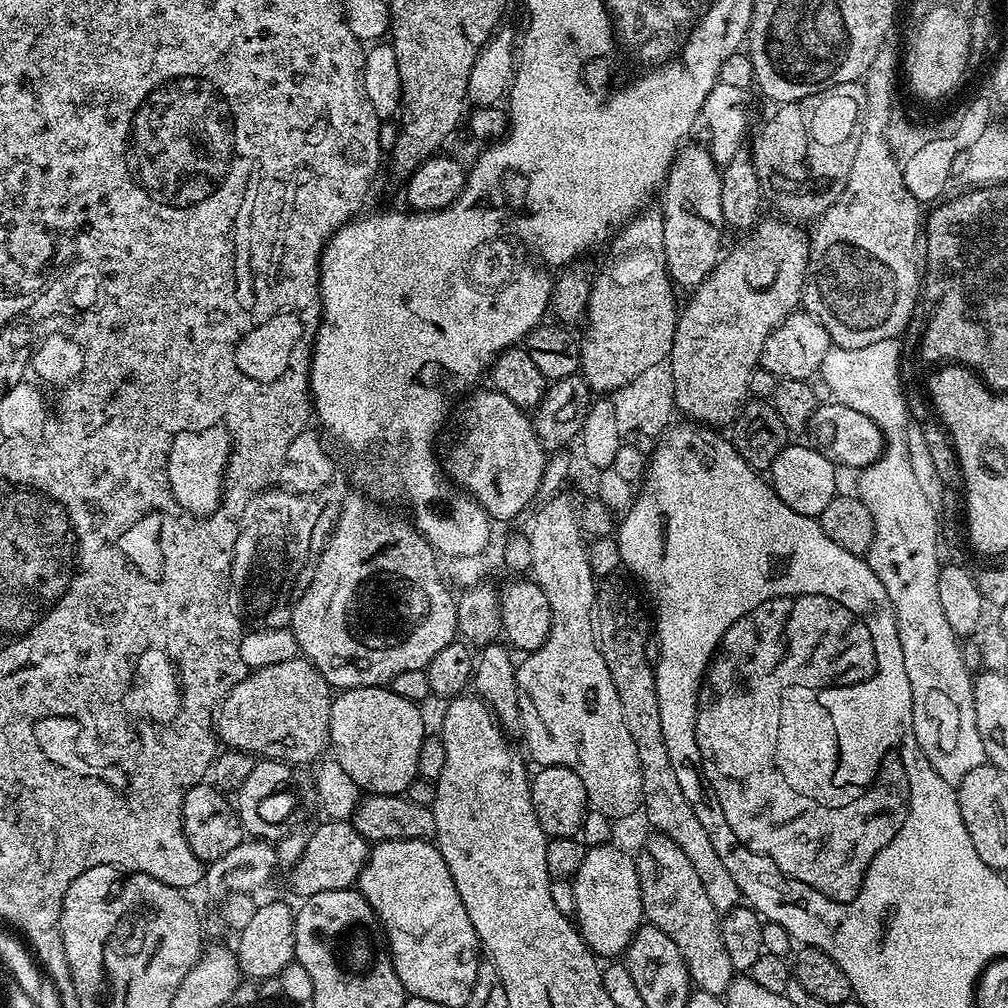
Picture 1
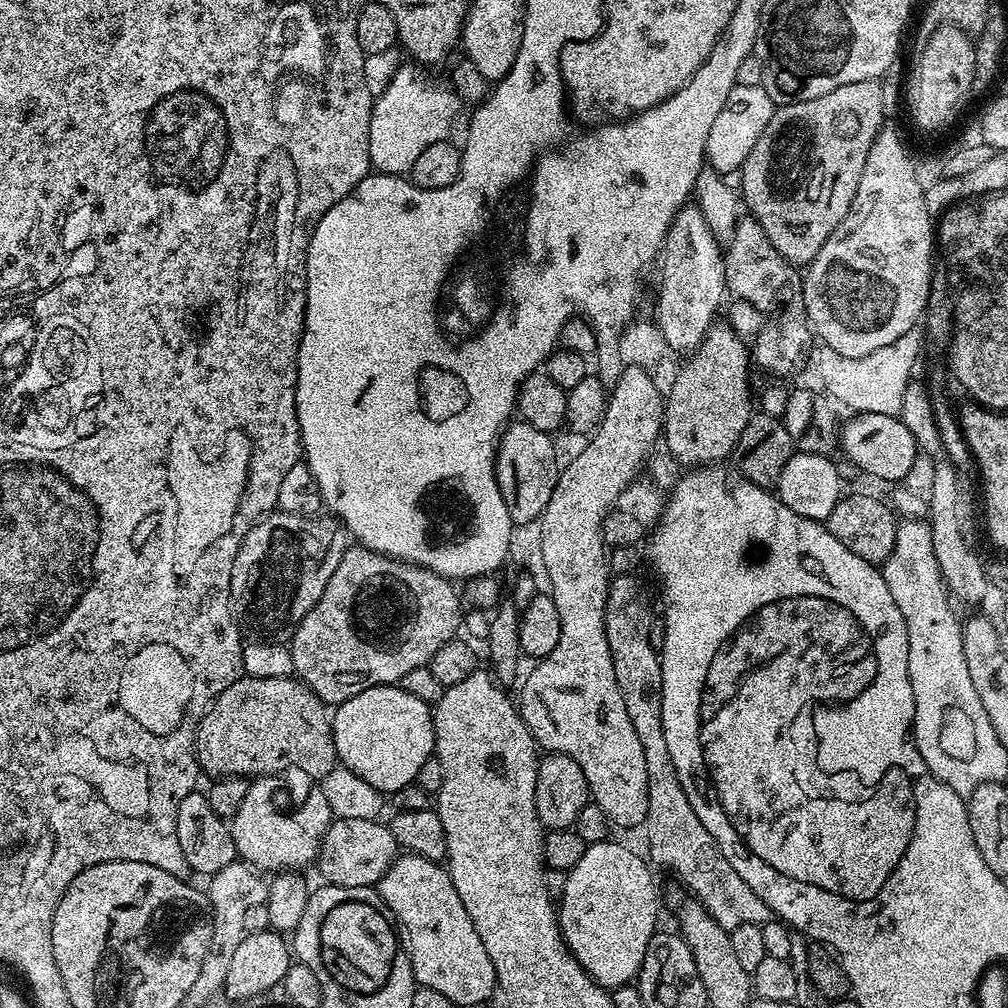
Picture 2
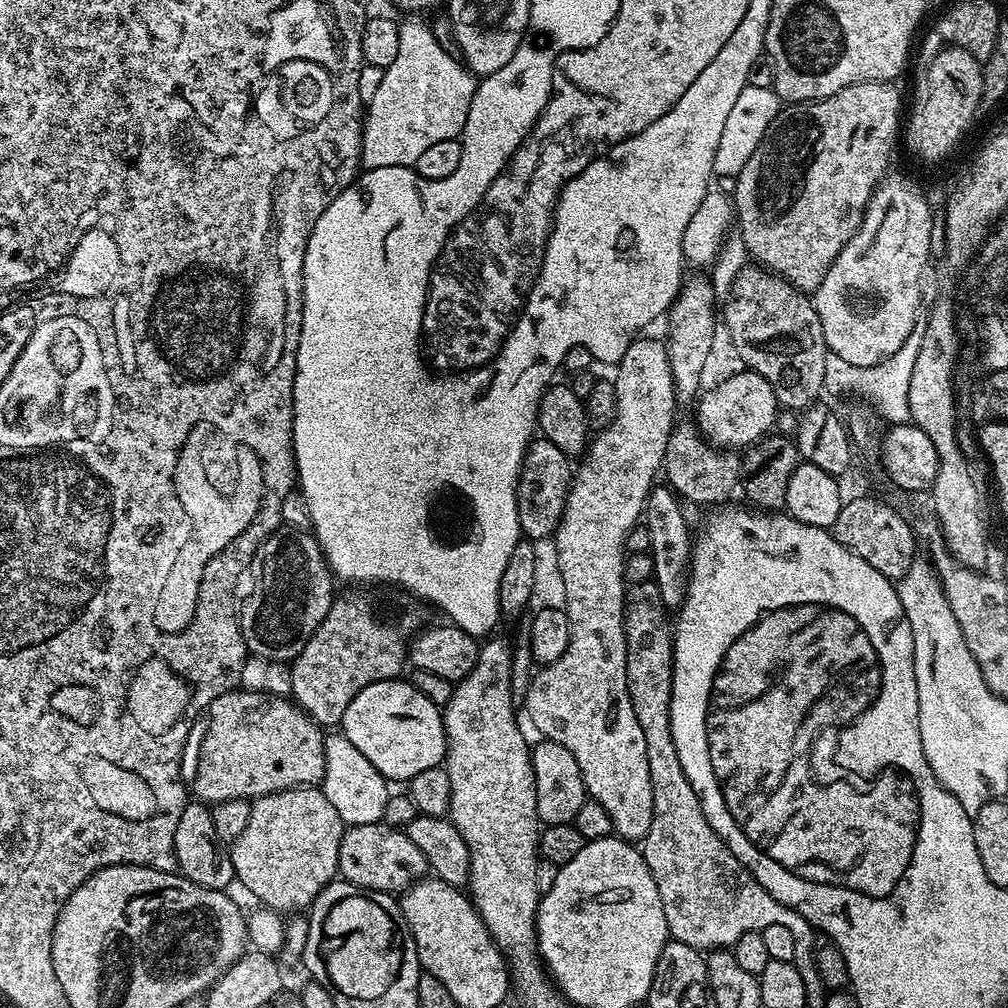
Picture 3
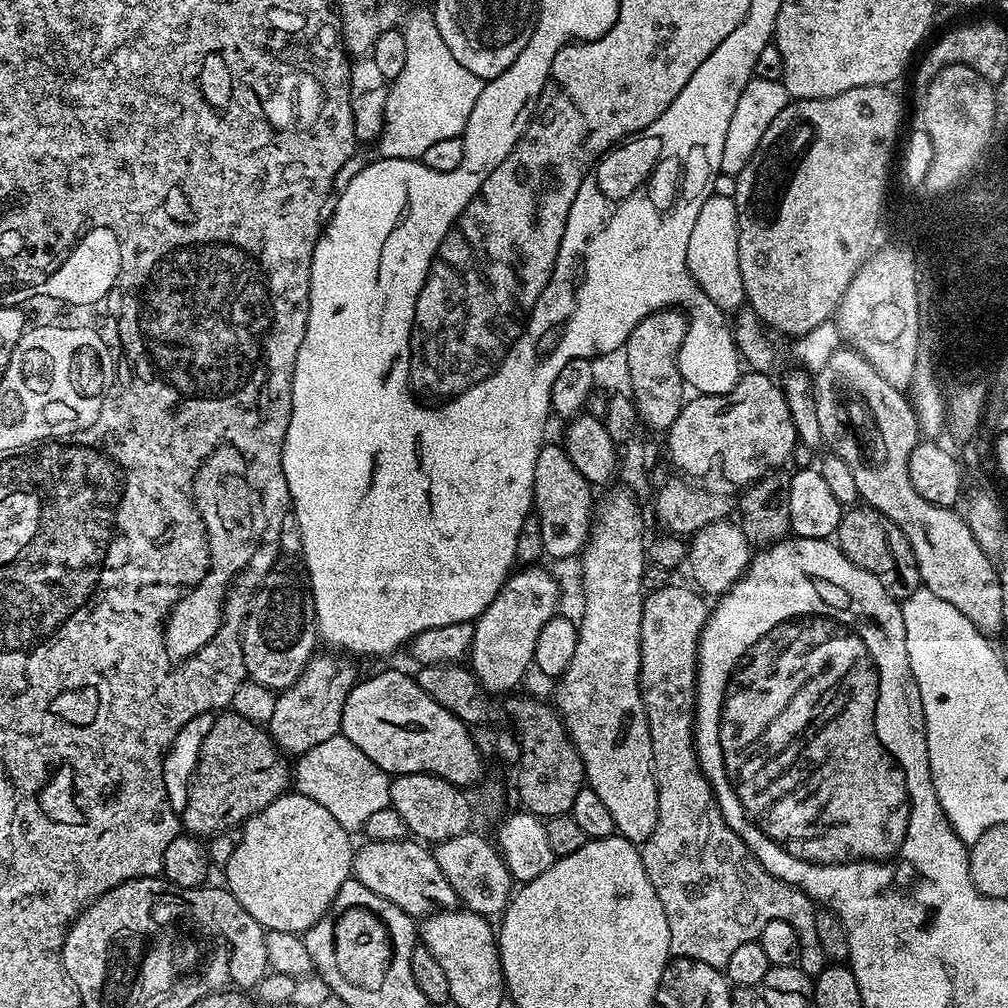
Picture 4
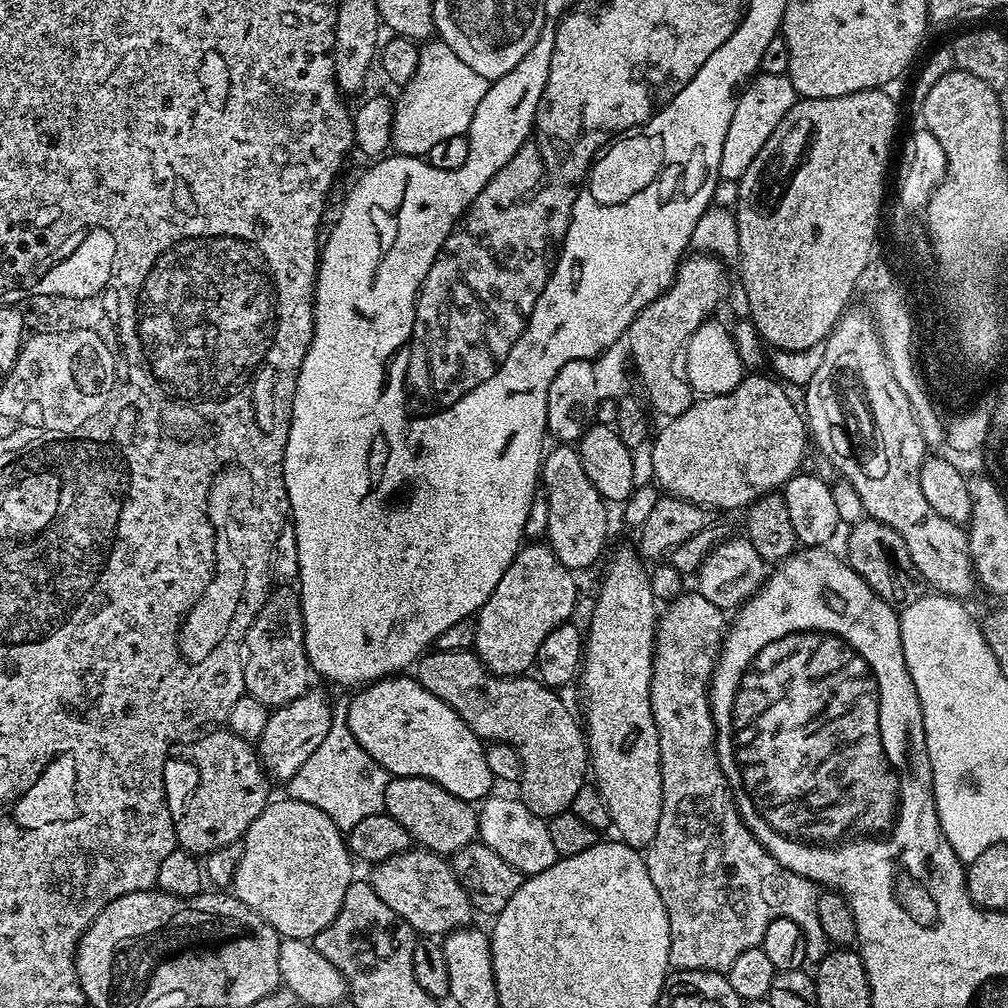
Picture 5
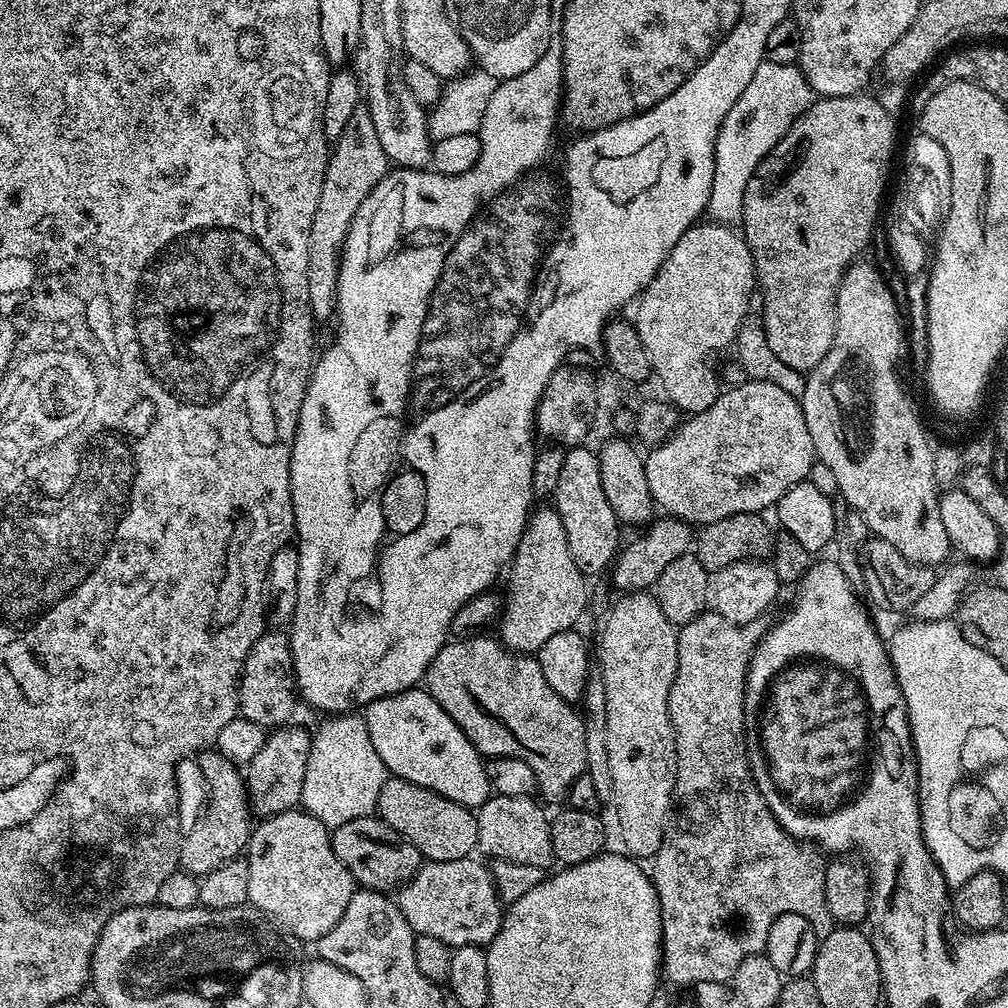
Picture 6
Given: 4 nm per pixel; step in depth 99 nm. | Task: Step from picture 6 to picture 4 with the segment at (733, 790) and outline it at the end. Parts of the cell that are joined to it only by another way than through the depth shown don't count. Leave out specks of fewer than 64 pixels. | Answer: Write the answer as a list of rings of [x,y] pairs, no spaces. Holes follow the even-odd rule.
[[[669,582],[664,588],[649,591],[644,597],[644,605],[642,606],[642,624],[640,626],[640,697],[644,703],[646,718],[648,719],[650,750],[654,754],[654,774],[656,775],[656,789],[658,790],[658,822],[654,826],[654,834],[650,834],[650,838],[640,848],[642,866],[646,866],[646,878],[650,878],[650,886],[654,886],[654,894],[658,894],[658,902],[662,902],[662,906],[666,910],[666,926],[670,926],[670,946],[672,947],[673,957],[688,956],[692,960],[701,960],[710,966],[723,969],[730,962],[730,954],[734,954],[738,943],[736,923],[739,920],[744,924],[753,924],[753,926],[781,920],[782,922],[790,922],[790,926],[794,926],[794,930],[798,930],[798,938],[800,939],[799,967],[803,968],[807,976],[815,978],[822,974],[822,970],[826,966],[826,957],[822,950],[822,942],[818,942],[818,930],[816,929],[817,905],[808,899],[808,895],[805,892],[799,892],[796,888],[791,888],[789,884],[782,882],[778,878],[774,878],[752,857],[750,850],[738,838],[738,834],[734,834],[734,830],[730,830],[730,826],[726,826],[726,822],[720,813],[720,807],[716,805],[712,788],[709,787],[708,780],[701,775],[700,764],[696,761],[696,752],[694,749],[696,646],[700,639],[700,631],[704,628],[704,623],[710,610],[708,606],[704,606],[705,597],[699,591],[693,590],[691,587],[688,588],[679,588],[675,582]]]

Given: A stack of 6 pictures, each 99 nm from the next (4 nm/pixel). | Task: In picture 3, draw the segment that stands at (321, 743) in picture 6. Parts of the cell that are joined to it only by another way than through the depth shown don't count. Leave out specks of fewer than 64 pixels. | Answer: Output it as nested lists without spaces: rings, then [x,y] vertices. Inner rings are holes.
[[[342,734],[325,735],[324,737],[324,779],[322,791],[326,794],[330,806],[338,810],[338,818],[342,818],[345,826],[354,824],[379,824],[384,819],[386,802],[390,795],[389,781],[384,779],[366,757],[358,754],[358,750]]]

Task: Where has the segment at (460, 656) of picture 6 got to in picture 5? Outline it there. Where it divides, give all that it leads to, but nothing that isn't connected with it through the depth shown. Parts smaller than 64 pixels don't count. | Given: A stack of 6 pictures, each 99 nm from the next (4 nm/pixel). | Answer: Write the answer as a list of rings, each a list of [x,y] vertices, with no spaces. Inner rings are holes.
[[[429,650],[416,661],[414,665],[414,679],[423,688],[430,690],[434,698],[446,702],[474,730],[474,734],[484,742],[509,744],[518,750],[524,767],[524,779],[518,788],[522,790],[524,805],[534,814],[551,818],[571,809],[574,794],[582,790],[582,786],[590,776],[590,761],[588,759],[588,742],[585,729],[581,721],[564,705],[559,691],[553,690],[547,684],[531,675],[523,676],[495,676],[487,668],[475,651],[469,650]]]

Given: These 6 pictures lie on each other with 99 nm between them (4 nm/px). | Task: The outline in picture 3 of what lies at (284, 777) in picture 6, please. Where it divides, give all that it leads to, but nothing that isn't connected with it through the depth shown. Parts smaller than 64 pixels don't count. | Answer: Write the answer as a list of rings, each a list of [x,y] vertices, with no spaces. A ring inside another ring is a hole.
[[[348,590],[345,596],[337,595],[310,642],[306,642],[296,659],[291,661],[291,699],[300,705],[300,709],[311,720],[315,720],[321,726],[339,725],[346,714],[346,706],[350,706],[352,699],[366,686],[401,675],[400,667],[403,666],[404,655],[408,652],[408,639],[417,635],[416,627],[419,626],[425,609],[415,599],[404,598],[399,604],[394,597],[383,596],[380,592],[383,591]]]

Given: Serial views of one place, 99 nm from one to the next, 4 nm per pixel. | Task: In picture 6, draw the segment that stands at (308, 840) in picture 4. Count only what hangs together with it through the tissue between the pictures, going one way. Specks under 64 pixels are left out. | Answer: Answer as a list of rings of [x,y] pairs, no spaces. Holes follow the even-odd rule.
[[[291,808],[289,812],[263,817],[253,827],[252,835],[248,838],[246,859],[250,866],[250,890],[248,904],[257,912],[264,913],[268,919],[279,924],[284,931],[296,937],[301,942],[321,940],[342,918],[346,905],[350,903],[354,891],[354,881],[350,870],[338,862],[338,854],[332,849],[330,830],[318,818],[301,810]]]

